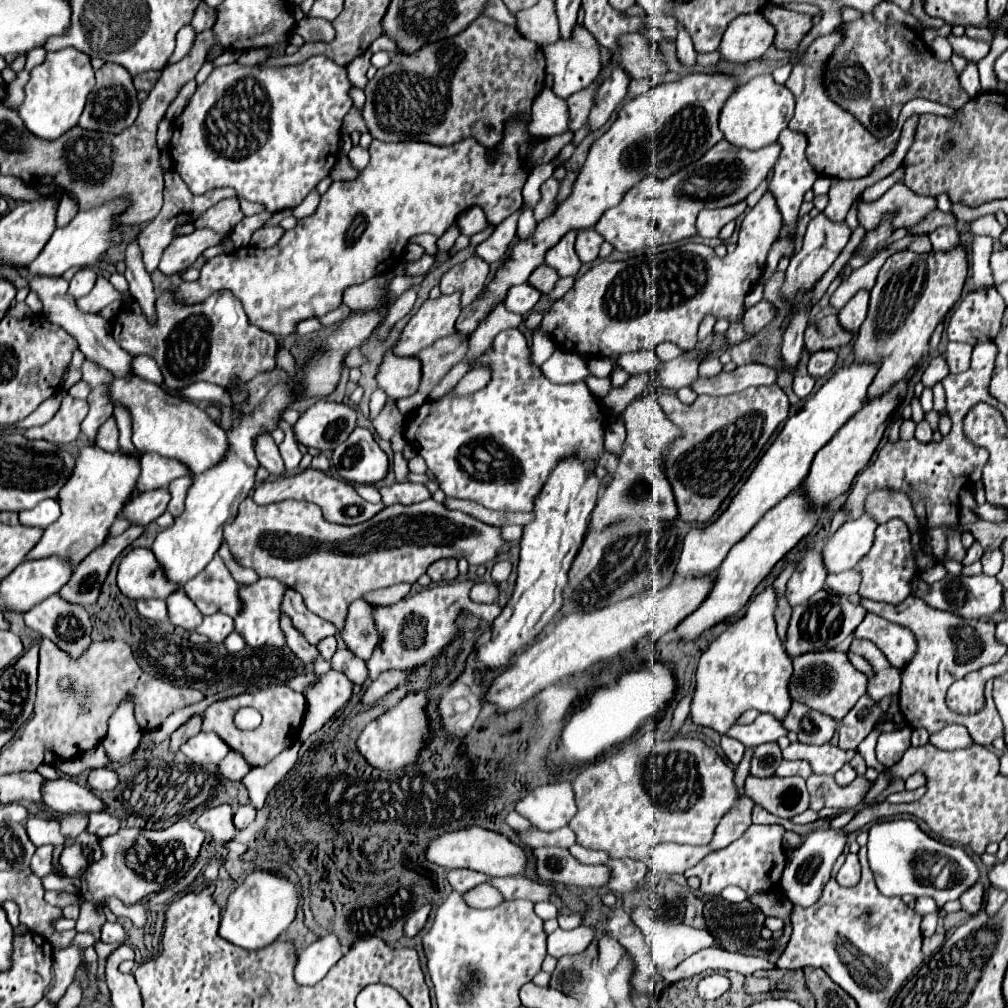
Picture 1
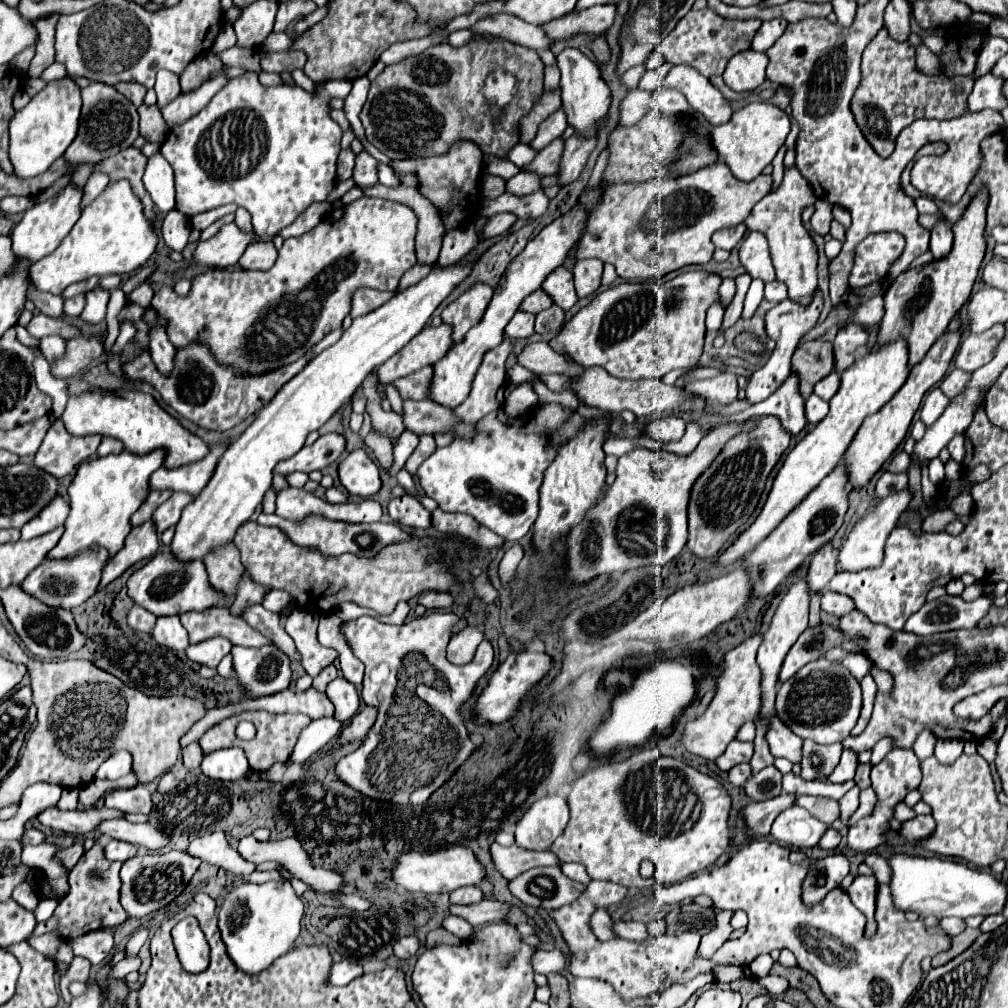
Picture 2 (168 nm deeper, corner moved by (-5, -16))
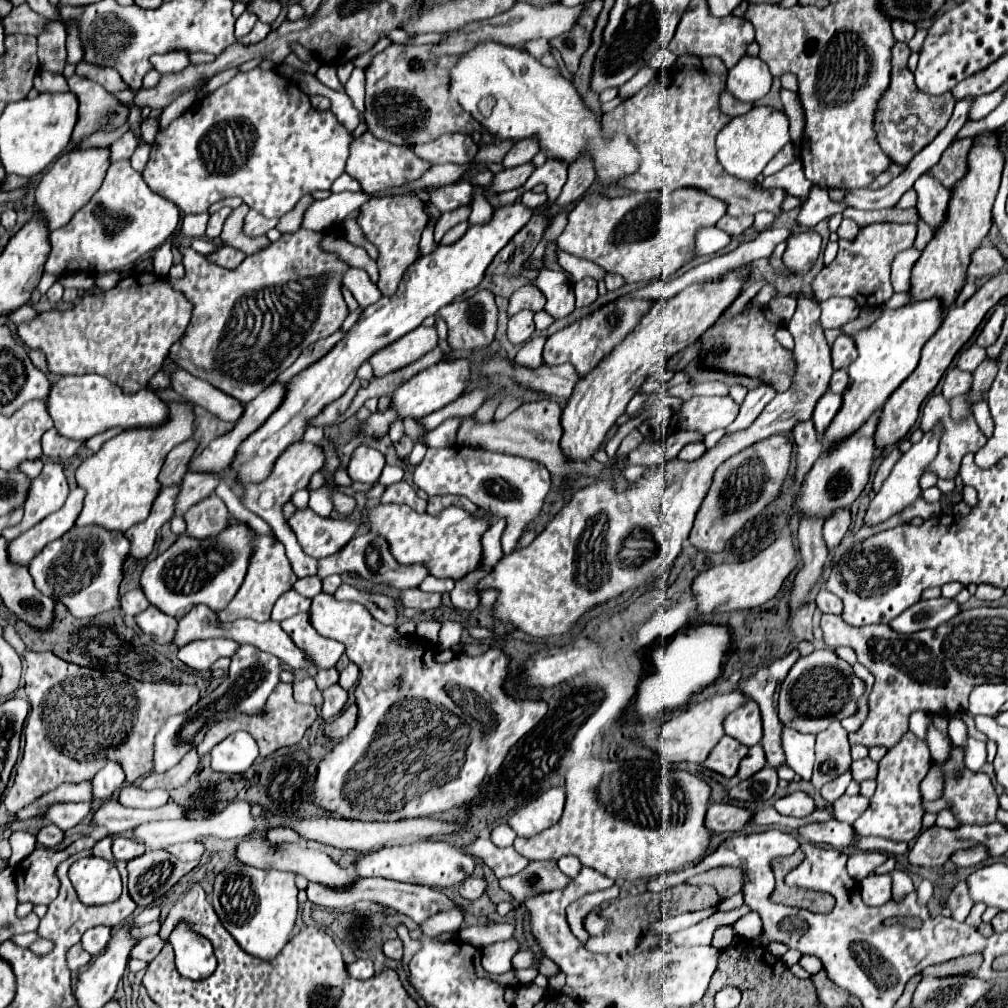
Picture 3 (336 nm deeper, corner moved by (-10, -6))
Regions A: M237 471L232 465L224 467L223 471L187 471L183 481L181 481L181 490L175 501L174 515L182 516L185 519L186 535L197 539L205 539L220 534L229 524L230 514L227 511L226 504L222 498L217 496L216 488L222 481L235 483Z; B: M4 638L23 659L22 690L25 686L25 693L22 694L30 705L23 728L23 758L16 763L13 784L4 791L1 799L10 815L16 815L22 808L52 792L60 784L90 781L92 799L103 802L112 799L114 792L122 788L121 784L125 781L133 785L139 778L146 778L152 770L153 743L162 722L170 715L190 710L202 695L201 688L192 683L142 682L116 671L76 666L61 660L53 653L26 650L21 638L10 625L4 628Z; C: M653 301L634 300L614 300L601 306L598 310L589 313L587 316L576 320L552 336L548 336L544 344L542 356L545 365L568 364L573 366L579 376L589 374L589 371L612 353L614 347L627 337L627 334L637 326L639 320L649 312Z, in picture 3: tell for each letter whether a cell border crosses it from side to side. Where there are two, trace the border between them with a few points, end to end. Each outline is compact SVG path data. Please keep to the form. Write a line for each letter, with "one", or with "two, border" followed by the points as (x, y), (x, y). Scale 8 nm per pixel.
A: two, border (215, 492), (196, 501), (182, 514), (183, 516)
B: two, border (126, 780), (120, 766), (115, 761), (110, 760), (90, 781)
C: one

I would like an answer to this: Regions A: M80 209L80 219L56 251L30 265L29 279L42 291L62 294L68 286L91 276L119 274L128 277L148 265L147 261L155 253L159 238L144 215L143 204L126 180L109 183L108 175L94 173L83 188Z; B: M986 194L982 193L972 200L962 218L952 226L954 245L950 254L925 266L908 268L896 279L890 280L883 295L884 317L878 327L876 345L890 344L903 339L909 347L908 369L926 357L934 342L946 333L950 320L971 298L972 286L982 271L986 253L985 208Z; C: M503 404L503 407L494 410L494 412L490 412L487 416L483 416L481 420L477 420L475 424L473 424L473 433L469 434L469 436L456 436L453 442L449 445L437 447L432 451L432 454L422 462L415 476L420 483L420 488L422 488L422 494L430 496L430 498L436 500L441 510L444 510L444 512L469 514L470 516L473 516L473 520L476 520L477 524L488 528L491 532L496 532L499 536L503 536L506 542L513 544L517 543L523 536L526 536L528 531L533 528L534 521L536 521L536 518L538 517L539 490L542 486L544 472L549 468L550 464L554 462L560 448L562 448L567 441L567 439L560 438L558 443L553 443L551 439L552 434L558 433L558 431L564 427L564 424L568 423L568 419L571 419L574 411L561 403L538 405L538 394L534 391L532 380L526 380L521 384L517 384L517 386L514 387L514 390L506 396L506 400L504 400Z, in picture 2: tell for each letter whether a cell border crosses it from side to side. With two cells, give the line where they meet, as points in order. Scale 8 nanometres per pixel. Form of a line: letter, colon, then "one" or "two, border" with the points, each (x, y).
A: two, border (109, 183), (94, 199), (81, 209)
B: one
C: two, border (537, 405), (534, 405), (520, 415), (511, 415), (503, 407)

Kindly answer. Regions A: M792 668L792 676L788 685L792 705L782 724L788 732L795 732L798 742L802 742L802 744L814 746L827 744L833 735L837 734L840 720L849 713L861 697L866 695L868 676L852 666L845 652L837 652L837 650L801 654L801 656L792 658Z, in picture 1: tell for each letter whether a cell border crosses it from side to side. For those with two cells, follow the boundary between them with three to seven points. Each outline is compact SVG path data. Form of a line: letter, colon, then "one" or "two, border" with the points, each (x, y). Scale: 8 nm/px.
A: two, border (792, 703), (795, 701), (804, 703), (815, 711), (829, 715), (838, 723)

